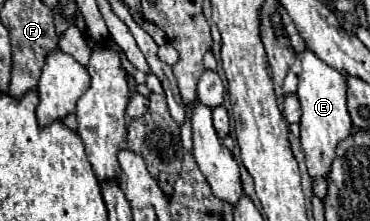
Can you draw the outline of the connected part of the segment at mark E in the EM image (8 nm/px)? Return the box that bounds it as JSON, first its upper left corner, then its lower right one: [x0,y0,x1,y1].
[297,49,351,199]

